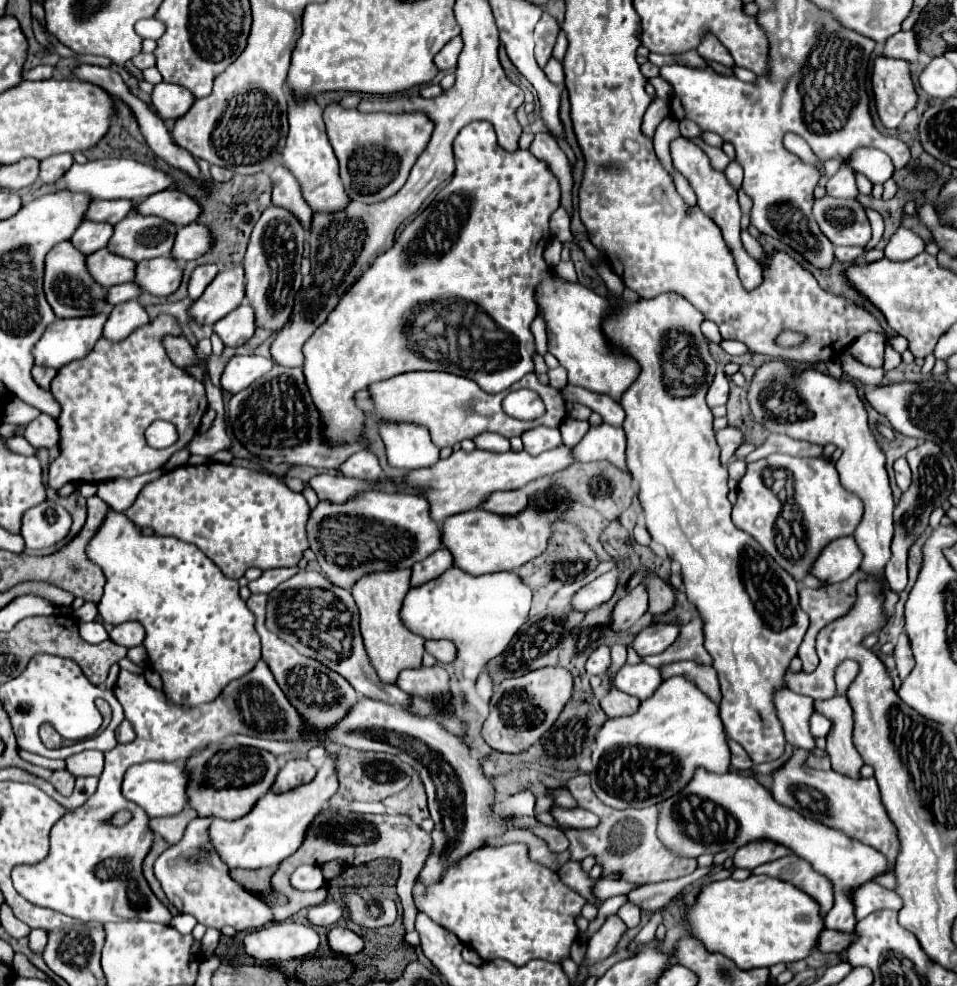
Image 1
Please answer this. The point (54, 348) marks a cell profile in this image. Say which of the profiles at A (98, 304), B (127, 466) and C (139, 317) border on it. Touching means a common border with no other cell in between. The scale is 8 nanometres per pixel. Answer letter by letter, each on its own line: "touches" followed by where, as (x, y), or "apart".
A: touches (81, 316)
B: touches (80, 358)
C: touches (104, 324)

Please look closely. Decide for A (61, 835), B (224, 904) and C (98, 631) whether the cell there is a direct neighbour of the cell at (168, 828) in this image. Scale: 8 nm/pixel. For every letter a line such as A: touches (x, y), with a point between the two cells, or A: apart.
A: touches (151, 827)
B: touches (184, 832)
C: apart

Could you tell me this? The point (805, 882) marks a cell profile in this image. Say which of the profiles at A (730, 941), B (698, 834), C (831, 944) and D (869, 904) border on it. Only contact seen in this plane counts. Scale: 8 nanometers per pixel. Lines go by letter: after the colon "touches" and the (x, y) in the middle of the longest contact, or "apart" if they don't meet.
A: touches (796, 887)
B: touches (822, 875)
C: apart
D: apart

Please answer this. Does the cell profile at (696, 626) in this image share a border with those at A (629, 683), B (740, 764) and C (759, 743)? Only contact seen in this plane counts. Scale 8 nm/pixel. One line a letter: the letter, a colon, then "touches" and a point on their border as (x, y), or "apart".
A: touches (650, 665)
B: apart
C: touches (703, 637)

